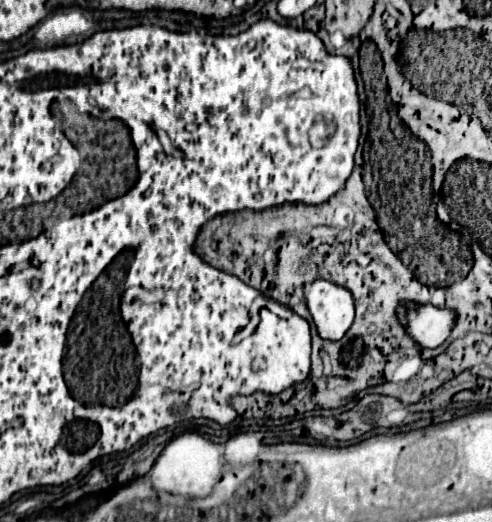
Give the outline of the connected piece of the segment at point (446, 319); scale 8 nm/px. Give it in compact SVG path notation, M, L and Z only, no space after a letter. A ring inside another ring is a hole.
M408 304L400 320L406 332L424 348L440 346L452 332L456 316L446 308L436 308L432 304ZM404 312L416 312L416 316L406 316Z

